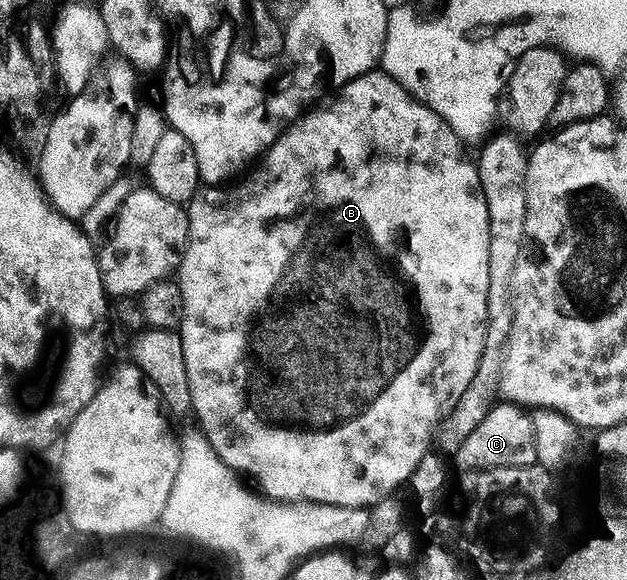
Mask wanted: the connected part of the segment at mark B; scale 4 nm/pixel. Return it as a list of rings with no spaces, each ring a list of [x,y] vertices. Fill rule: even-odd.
[[[376,69],[361,78],[356,78],[353,82],[348,82],[328,100],[322,101],[316,108],[310,109],[304,116],[298,118],[285,131],[284,136],[271,147],[269,153],[264,155],[260,165],[248,177],[241,180],[246,182],[238,181],[232,187],[234,190],[230,194],[225,188],[205,188],[192,202],[188,203],[189,249],[181,260],[179,271],[179,285],[183,292],[183,324],[179,333],[183,344],[183,360],[187,362],[187,380],[191,384],[193,414],[195,419],[197,418],[195,422],[210,442],[211,448],[218,454],[219,460],[238,476],[244,476],[250,483],[257,482],[256,489],[266,499],[277,504],[314,502],[319,505],[366,509],[376,506],[384,498],[396,495],[431,452],[447,411],[458,398],[463,396],[463,392],[471,388],[473,382],[478,381],[480,374],[477,373],[480,372],[481,361],[485,358],[485,341],[491,337],[487,316],[487,306],[491,296],[491,216],[485,194],[481,191],[481,177],[477,171],[477,162],[469,159],[465,155],[465,150],[467,150],[466,143],[461,141],[461,137],[456,135],[431,107],[425,106],[419,99],[408,94],[394,78]]]

